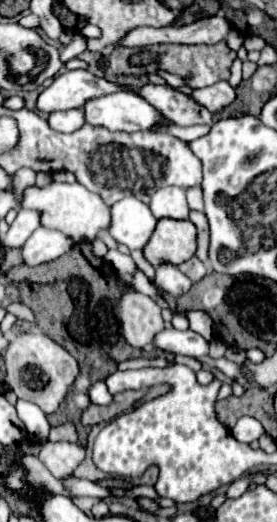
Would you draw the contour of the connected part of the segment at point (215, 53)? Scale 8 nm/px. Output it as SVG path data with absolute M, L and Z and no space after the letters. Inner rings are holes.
M220 42L214 46L160 44L160 46L154 46L154 52L160 56L160 60L152 64L156 64L162 70L180 74L186 82L194 82L194 84L188 84L190 88L206 88L220 80L228 80L230 66L236 60L236 52L232 52L226 46L226 42ZM172 62L180 62L180 64L172 64ZM184 62L194 62L196 66L184 66ZM200 78L202 78L202 84L200 84Z

